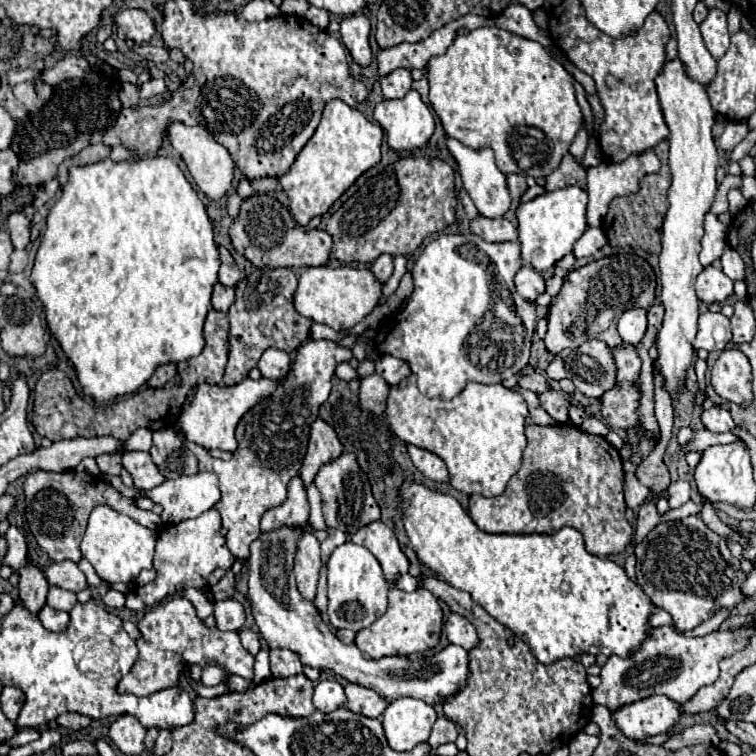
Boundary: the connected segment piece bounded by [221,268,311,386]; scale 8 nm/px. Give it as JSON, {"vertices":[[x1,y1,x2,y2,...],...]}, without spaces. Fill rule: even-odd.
{"vertices":[[257,268,245,280,237,284,237,300,229,308,229,362,225,368,225,376,221,380,223,386,239,384,251,368,257,366,261,354,269,346,277,346,279,350,293,352,301,342,307,340,311,322,303,318,293,306,293,294,297,290,297,278,291,268]]}

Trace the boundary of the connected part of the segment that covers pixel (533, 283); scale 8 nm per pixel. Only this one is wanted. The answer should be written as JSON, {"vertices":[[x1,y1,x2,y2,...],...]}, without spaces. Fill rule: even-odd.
{"vertices":[[523,266,523,268,517,272,517,276,515,276,515,286,517,286,517,292,519,292,523,298,531,300,531,302,535,302,535,298,545,292,545,280,543,280,541,274,539,274,535,268,531,268,531,266]]}

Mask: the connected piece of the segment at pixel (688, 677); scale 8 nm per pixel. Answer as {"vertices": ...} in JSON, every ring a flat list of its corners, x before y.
{"vertices":[[753,624,727,628,723,632,711,632,703,638,681,636,671,626,653,628,641,646,627,658,611,656,607,660,607,664,601,668,601,684,593,690,593,700,595,704,607,706,613,712,653,694,665,694,685,704,697,694,699,688,713,684,719,678,719,660,743,650,753,634]]}

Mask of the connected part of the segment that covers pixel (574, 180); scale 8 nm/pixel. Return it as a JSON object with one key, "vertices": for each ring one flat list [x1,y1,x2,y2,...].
{"vertices":[[565,154,559,168,545,178,545,190,551,192,557,188,575,186,575,184,585,188,585,168,579,164,577,158,573,158,571,154]]}

